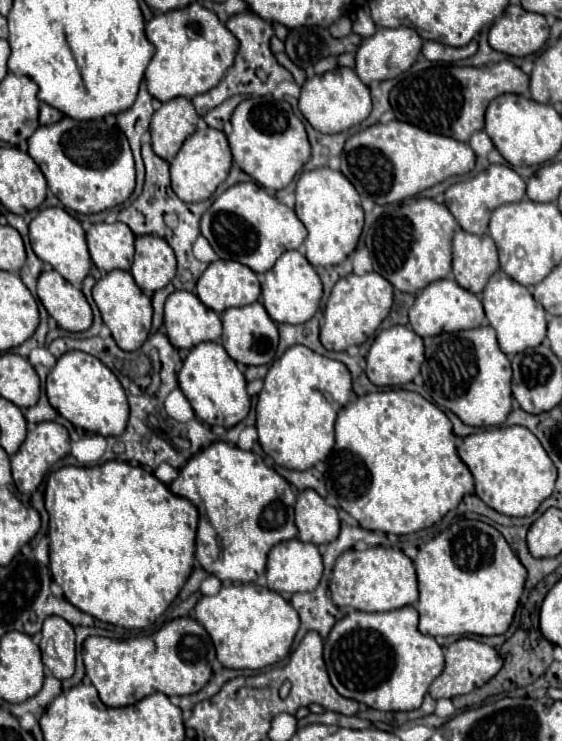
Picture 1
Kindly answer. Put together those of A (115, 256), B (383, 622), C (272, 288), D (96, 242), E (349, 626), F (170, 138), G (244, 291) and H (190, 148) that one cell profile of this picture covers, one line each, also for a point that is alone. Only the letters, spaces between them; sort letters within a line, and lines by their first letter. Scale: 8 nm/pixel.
A D
B E
C
F
G
H

